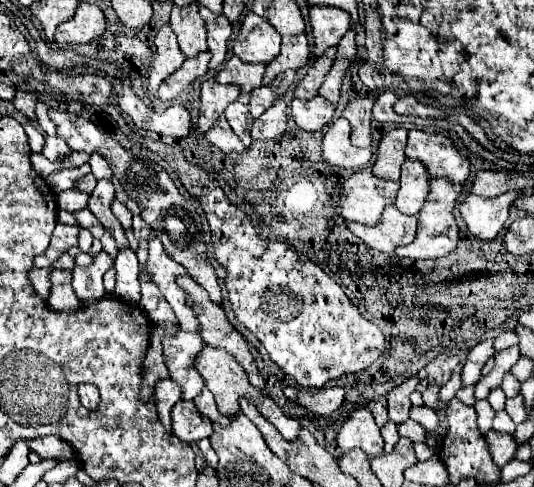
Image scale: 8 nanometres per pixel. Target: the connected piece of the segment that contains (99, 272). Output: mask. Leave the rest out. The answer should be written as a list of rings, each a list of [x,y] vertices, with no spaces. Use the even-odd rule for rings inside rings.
[[[100,252],[90,266],[74,266],[72,270],[72,288],[80,300],[100,300],[104,296],[102,276],[112,268],[112,258],[106,252]]]

